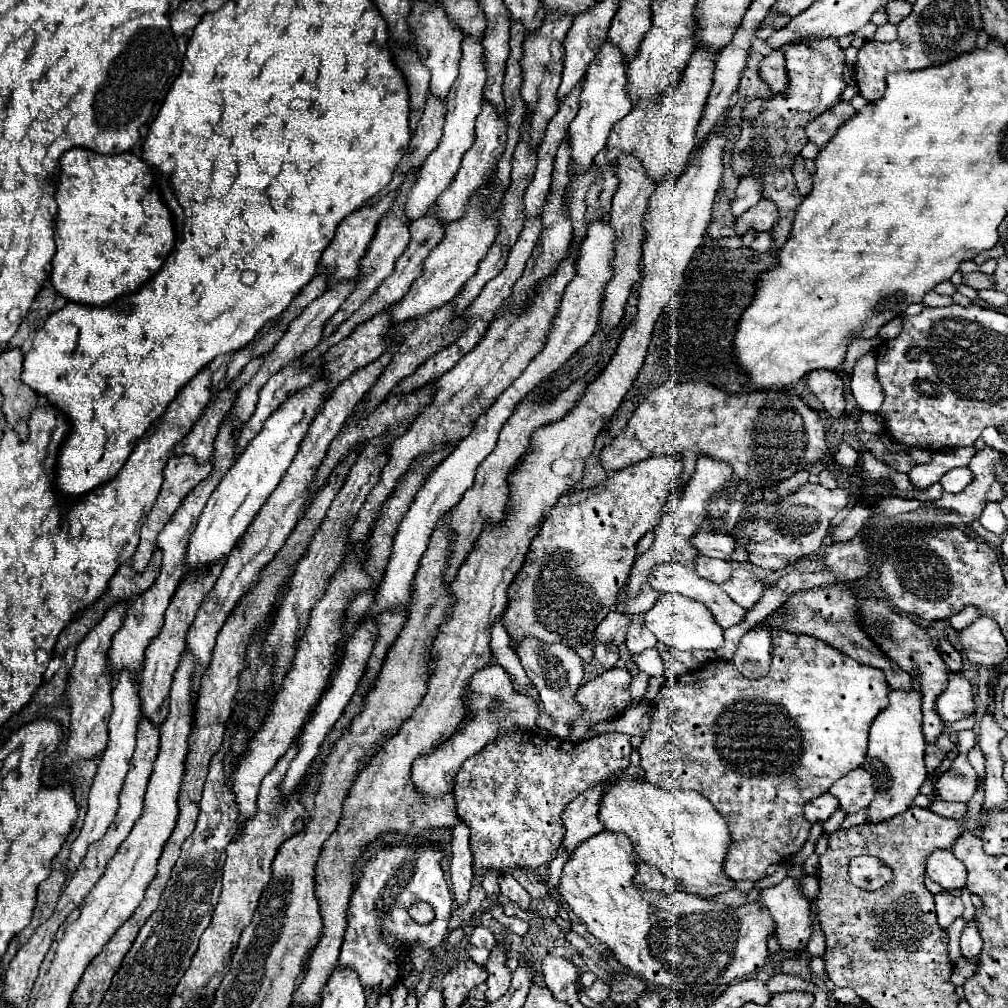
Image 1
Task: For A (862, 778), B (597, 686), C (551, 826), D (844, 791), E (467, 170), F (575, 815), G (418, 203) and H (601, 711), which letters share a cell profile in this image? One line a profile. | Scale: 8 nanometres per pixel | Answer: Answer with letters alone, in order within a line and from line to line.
A D
B H
C
E
F
G

